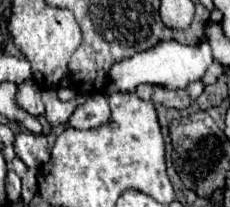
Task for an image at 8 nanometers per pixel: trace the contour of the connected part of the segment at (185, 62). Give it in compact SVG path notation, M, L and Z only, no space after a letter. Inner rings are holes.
M162 41L156 47L136 53L130 59L124 59L120 63L116 63L108 77L110 77L110 87L106 91L106 95L114 93L114 91L134 91L140 83L152 83L152 85L162 85L168 89L184 89L188 83L198 81L204 71L208 69L208 65L212 65L212 51L210 45L206 41L202 41L200 45L182 45L176 41Z

